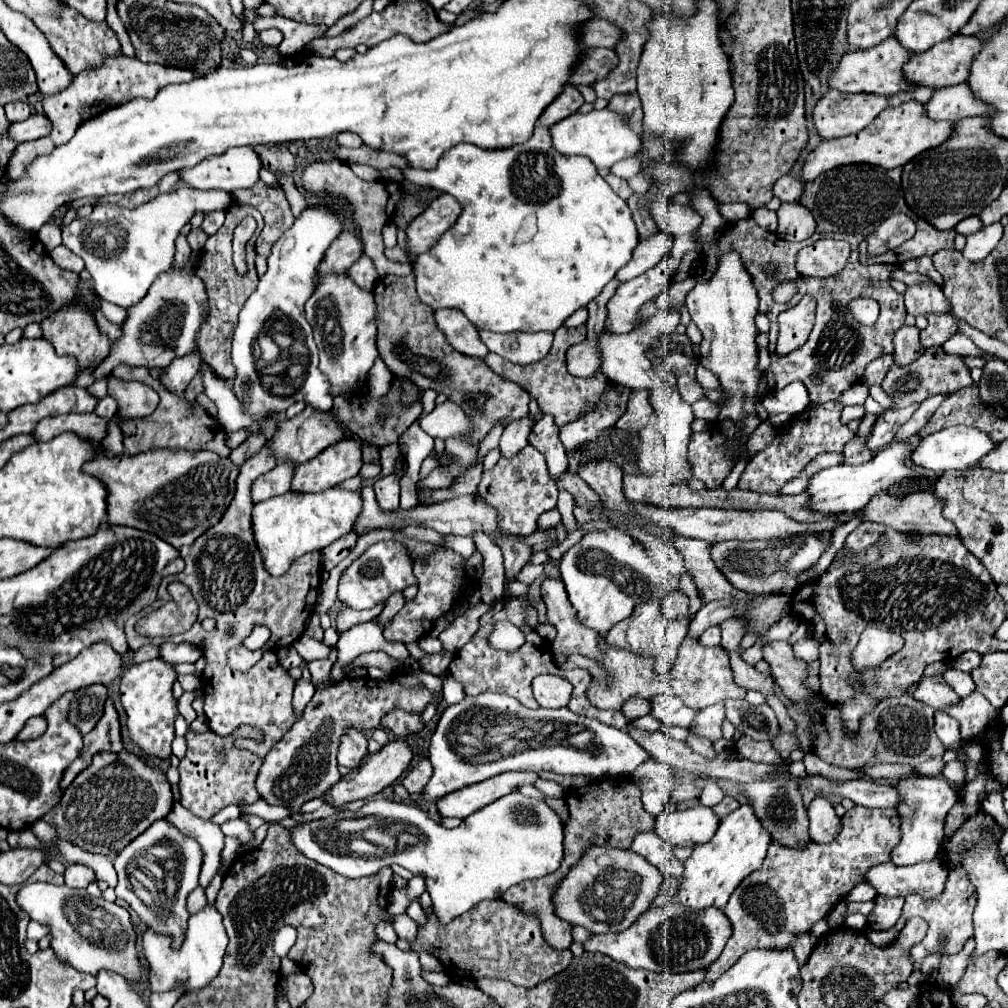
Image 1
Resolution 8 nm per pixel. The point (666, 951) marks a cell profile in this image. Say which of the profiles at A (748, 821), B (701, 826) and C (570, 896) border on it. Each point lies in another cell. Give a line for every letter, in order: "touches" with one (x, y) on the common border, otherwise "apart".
A: touches (696, 910)
B: apart
C: touches (626, 927)

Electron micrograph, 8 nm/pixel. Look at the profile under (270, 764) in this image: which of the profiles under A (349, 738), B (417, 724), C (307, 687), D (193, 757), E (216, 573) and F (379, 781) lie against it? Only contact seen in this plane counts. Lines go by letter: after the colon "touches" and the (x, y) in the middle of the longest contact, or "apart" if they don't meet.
A: touches (341, 736)
B: touches (394, 710)
C: touches (307, 703)
D: touches (255, 781)
E: touches (280, 739)
F: touches (332, 787)

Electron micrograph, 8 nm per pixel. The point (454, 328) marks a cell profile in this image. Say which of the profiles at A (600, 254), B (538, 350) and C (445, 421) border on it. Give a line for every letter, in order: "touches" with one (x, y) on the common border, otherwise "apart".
A: touches (463, 315)
B: touches (482, 341)
C: apart

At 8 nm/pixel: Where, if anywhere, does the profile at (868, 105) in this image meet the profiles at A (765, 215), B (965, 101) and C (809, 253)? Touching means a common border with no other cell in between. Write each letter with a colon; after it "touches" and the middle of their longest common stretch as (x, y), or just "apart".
A: apart
B: touches (930, 96)
C: apart

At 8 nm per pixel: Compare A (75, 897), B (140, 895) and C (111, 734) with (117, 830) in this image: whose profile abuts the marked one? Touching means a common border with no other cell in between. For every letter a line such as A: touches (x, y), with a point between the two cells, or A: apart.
A: apart
B: touches (140, 833)
C: touches (90, 763)

